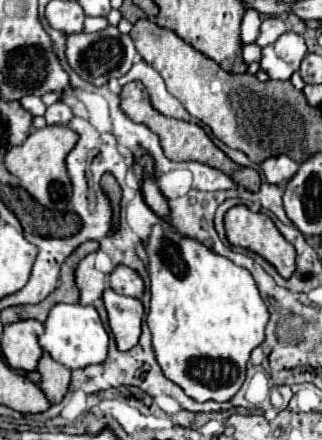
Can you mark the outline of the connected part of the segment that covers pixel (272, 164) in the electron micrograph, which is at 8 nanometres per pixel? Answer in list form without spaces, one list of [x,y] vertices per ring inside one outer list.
[[[277,156],[277,158],[269,158],[261,164],[261,170],[265,174],[265,180],[269,184],[285,184],[289,182],[295,172],[297,172],[297,164],[287,158],[287,156]]]

